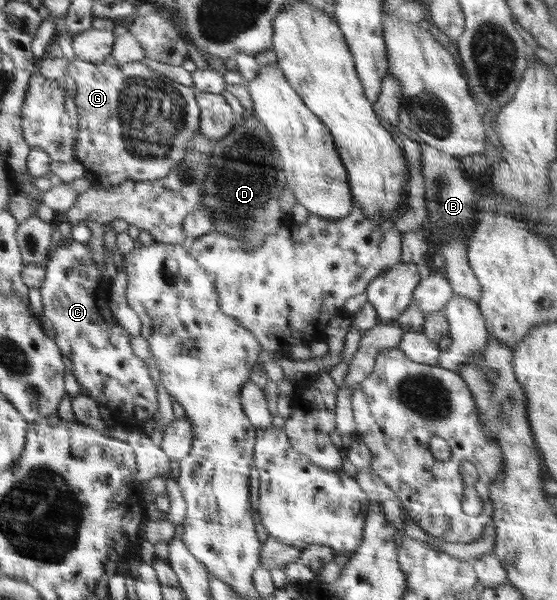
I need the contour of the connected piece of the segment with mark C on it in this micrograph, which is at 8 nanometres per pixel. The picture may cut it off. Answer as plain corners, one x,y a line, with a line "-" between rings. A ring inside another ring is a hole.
68,239
57,248
51,248
44,263
45,278
39,291
42,296
42,319
52,335
61,354
68,363
68,368
76,376
82,387
82,393
102,408
103,412
115,419
130,433
144,431
144,422
154,417
159,409
157,390
148,375
148,366
134,355
130,348
130,334
120,326
114,313
110,310
108,298
111,278
99,273
97,265
91,260
91,249
84,243

